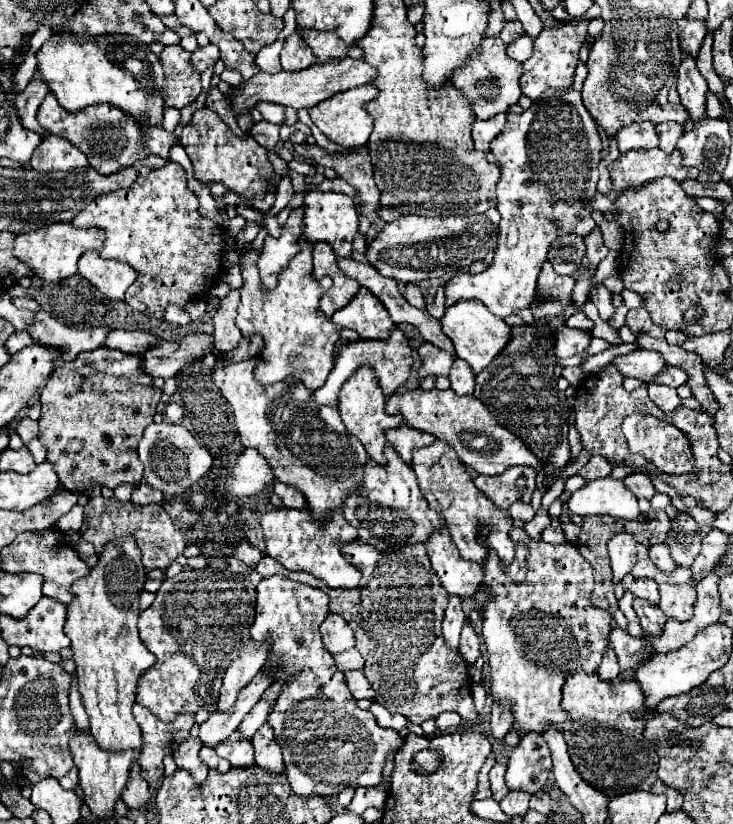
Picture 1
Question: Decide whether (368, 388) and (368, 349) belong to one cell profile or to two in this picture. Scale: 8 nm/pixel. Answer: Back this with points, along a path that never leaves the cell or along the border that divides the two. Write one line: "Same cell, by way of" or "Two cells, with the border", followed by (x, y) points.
Two cells, with the border (338, 407), (338, 396), (342, 386), (364, 366), (369, 366), (372, 369), (374, 376), (378, 379), (382, 392), (387, 397)

